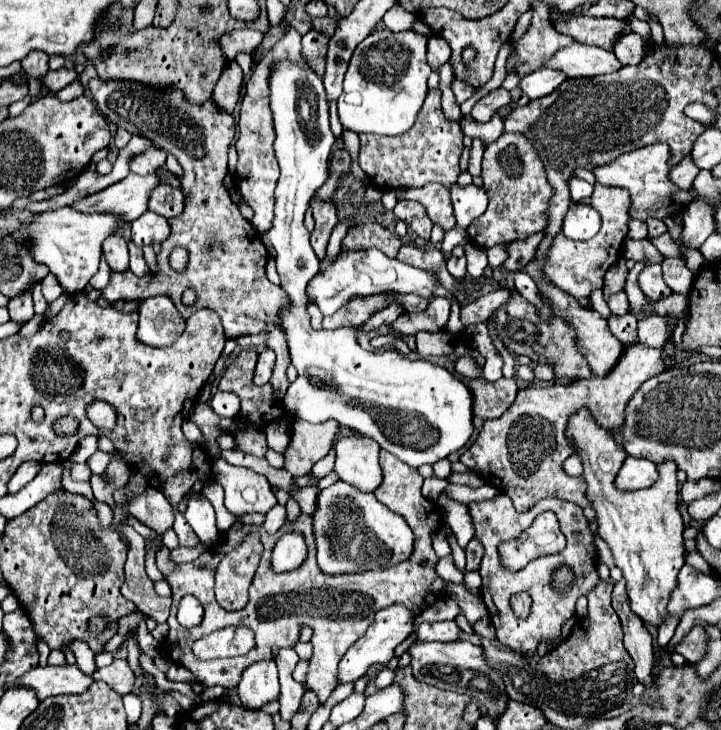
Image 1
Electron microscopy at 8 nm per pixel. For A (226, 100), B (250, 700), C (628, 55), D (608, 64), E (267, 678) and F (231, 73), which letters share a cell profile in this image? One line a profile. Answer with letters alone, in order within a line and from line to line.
A F
B E
C
D

